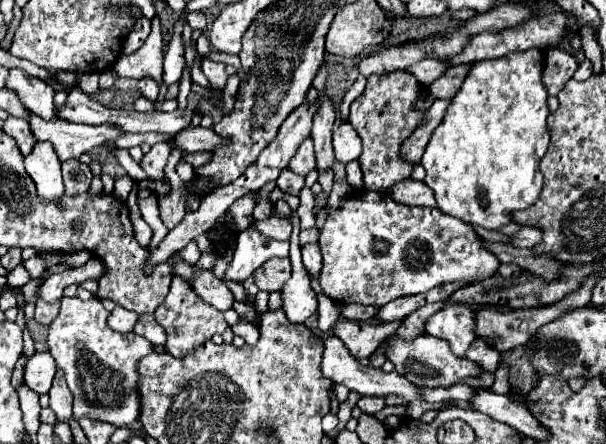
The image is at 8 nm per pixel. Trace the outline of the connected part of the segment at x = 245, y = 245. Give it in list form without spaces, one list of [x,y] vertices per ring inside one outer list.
[[[254,225],[238,233],[234,259],[226,269],[228,279],[248,279],[270,257],[288,257],[288,241],[276,241],[262,235]]]

